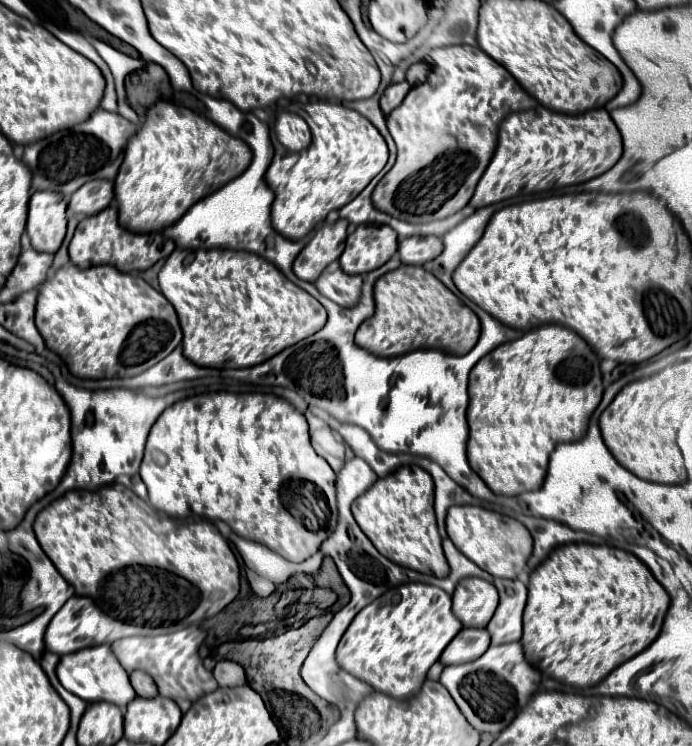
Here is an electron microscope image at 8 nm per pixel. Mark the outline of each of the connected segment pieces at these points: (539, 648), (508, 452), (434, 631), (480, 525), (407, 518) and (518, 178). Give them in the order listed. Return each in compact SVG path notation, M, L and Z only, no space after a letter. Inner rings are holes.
M563 544L557 546L545 562L541 562L529 580L529 598L523 614L525 660L541 674L571 686L595 686L611 670L645 650L661 632L663 618L669 608L667 590L633 554L595 544Z
M545 324L517 340L505 342L483 356L469 374L469 440L467 440L467 460L473 472L495 492L503 496L517 496L527 490L537 490L555 450L555 444L577 442L583 438L589 426L589 418L593 410L599 406L603 396L599 356L577 336L577 332L557 326Z
M423 582L401 584L353 618L337 646L337 662L377 692L407 698L419 692L427 670L461 628L463 624L451 612L451 596L445 590Z
M481 506L449 508L447 534L469 560L473 560L479 568L487 570L491 576L499 578L517 578L527 568L527 560L533 552L533 538L519 520Z
M401 466L397 472L391 472L385 478L379 478L365 494L361 494L353 506L353 516L359 524L359 528L365 532L365 536L373 542L373 546L391 562L423 572L433 576L447 576L449 564L445 560L443 548L441 548L441 536L437 532L435 512L433 512L433 478L419 466Z
M537 106L509 114L499 130L499 146L471 198L473 208L483 208L511 196L533 194L587 182L605 174L623 154L621 134L605 108L585 114L561 114ZM599 167L599 174L593 174ZM516 194L516 195L515 195Z

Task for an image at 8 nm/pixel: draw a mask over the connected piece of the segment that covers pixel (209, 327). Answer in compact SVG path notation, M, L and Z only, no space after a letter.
M177 248L159 272L159 286L177 310L183 328L183 354L197 366L257 366L319 332L327 322L325 308L311 294L253 252Z

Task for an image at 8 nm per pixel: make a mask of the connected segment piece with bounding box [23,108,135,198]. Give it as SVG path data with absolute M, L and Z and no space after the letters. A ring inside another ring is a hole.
M97 108L89 120L75 124L67 130L55 132L33 144L27 144L23 162L33 172L31 192L55 190L55 192L63 192L63 196L69 198L79 186L83 186L89 180L97 180L97 178L115 180L117 170L123 162L125 144L133 134L135 134L135 124L131 124L129 120L125 120L115 112ZM127 124L129 124L129 130L127 130Z

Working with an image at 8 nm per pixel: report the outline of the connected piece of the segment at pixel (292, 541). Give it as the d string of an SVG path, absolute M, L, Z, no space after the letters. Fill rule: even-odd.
M209 392L175 402L151 428L139 474L149 490L149 502L159 512L179 518L197 514L223 520L235 534L261 542L291 562L303 562L317 552L337 522L335 472L313 450L305 416L273 394Z

